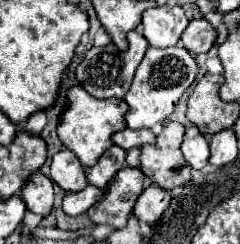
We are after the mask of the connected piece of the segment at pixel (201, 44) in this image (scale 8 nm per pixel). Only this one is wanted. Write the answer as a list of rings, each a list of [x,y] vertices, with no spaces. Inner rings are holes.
[[[192,19],[190,25],[182,33],[182,45],[192,53],[208,53],[216,43],[216,31],[206,19]]]

